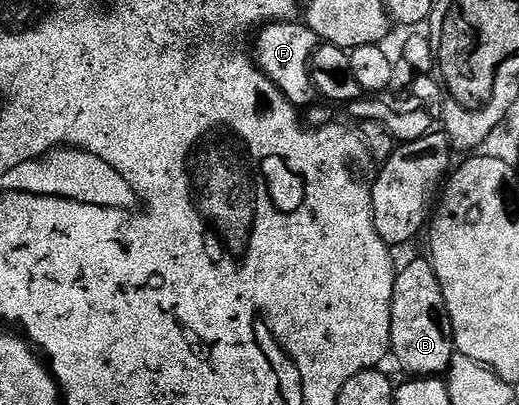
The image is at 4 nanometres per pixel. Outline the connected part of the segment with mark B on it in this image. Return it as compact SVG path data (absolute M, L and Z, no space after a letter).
M428 258L413 259L405 268L396 272L393 280L393 300L391 301L391 341L389 342L392 358L397 358L397 363L406 372L409 377L441 377L449 370L449 363L453 360L455 348L453 345L453 326L451 325L451 317L447 313L447 305L443 301L443 289L439 285L439 277L435 277L435 269L432 262Z

